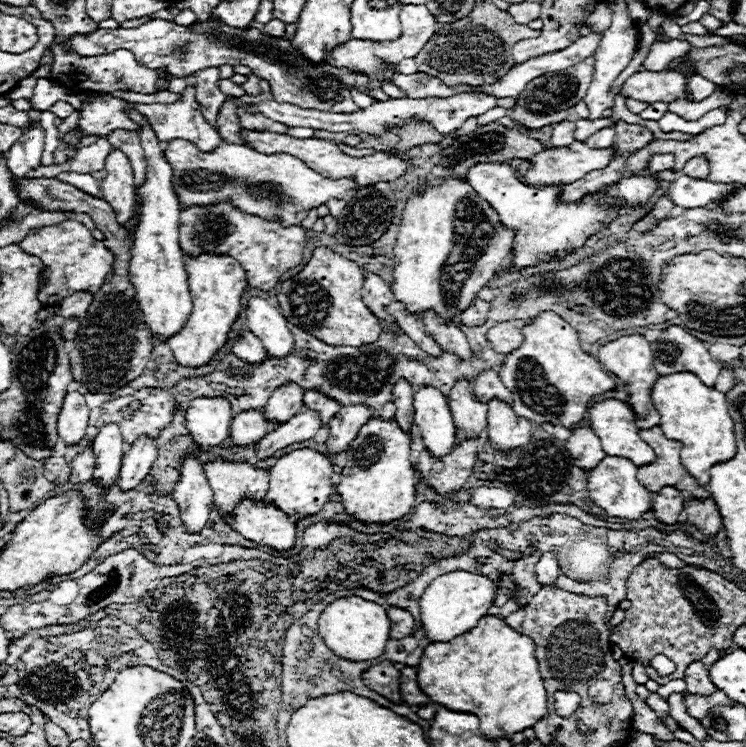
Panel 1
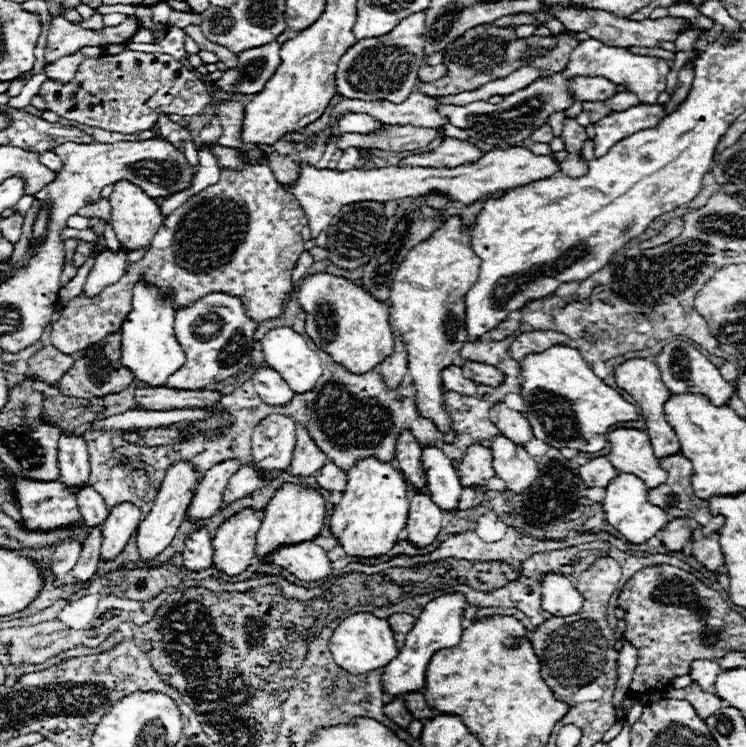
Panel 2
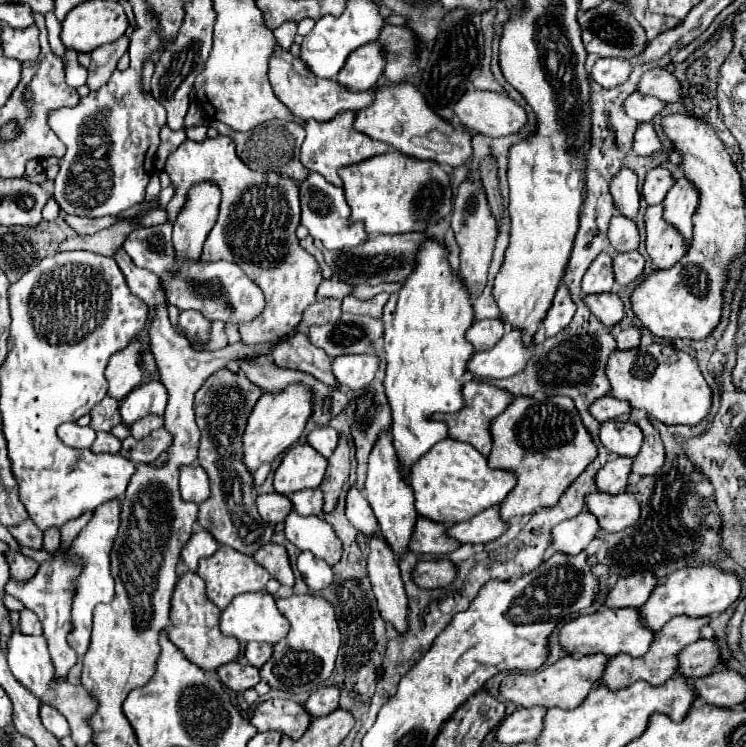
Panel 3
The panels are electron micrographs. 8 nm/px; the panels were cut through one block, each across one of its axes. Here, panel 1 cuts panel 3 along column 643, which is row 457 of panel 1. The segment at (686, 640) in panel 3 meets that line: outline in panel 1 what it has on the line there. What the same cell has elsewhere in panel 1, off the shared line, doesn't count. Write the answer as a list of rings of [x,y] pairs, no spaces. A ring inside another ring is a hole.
[[[656,426],[650,430],[640,430],[640,438],[650,442],[656,452],[656,462],[638,468],[638,482],[650,492],[658,492],[662,486],[674,486],[692,498],[710,498],[710,494],[694,482],[694,478],[684,470],[680,462],[682,442],[668,440],[664,432]]]

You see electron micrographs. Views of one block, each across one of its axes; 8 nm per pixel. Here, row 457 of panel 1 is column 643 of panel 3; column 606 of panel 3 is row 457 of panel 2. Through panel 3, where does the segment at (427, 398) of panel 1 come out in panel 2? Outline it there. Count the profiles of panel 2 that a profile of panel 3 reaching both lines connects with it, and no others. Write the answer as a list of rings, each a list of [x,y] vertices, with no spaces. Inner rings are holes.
[[[426,446],[422,450],[422,466],[428,478],[426,488],[430,490],[434,502],[438,502],[442,510],[454,510],[458,506],[462,484],[452,460],[438,446]]]

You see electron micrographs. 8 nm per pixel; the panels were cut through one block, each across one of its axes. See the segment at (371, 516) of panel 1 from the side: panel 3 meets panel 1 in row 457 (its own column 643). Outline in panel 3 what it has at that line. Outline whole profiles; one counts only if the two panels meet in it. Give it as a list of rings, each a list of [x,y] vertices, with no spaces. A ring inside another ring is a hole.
[[[654,342],[652,346],[638,346],[634,350],[614,352],[608,362],[612,384],[612,396],[630,402],[632,408],[646,410],[650,418],[664,424],[698,426],[712,408],[712,388],[706,384],[698,362],[684,350],[676,350],[672,356],[664,354],[664,344]]]

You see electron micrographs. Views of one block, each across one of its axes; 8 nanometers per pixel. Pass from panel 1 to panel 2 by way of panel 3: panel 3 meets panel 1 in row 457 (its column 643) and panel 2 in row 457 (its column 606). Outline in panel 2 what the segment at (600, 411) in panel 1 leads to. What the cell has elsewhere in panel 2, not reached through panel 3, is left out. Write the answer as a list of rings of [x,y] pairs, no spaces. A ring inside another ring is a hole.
[[[616,428],[608,434],[608,458],[620,472],[630,472],[646,482],[646,486],[660,486],[666,482],[666,472],[658,466],[646,432],[636,428]]]

